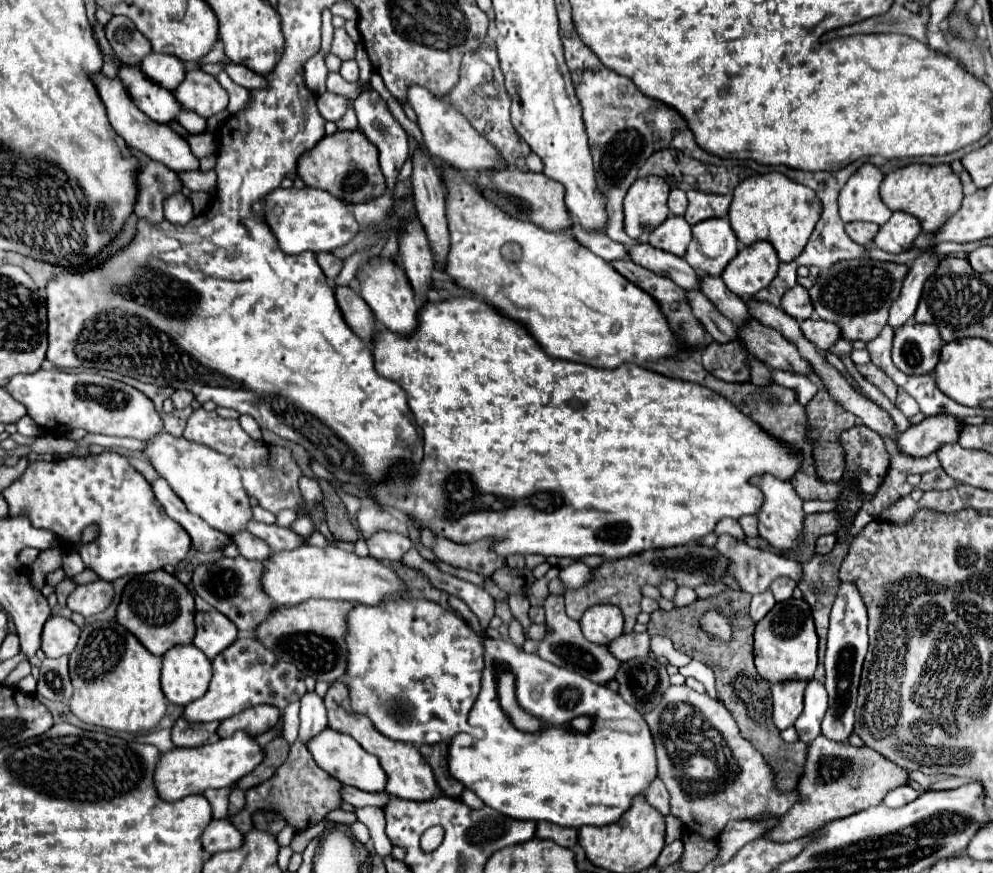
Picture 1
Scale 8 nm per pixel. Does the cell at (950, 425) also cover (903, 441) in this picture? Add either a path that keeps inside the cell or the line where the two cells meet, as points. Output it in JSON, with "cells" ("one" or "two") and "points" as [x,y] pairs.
{"cells":"one","points":[[931,425]]}

